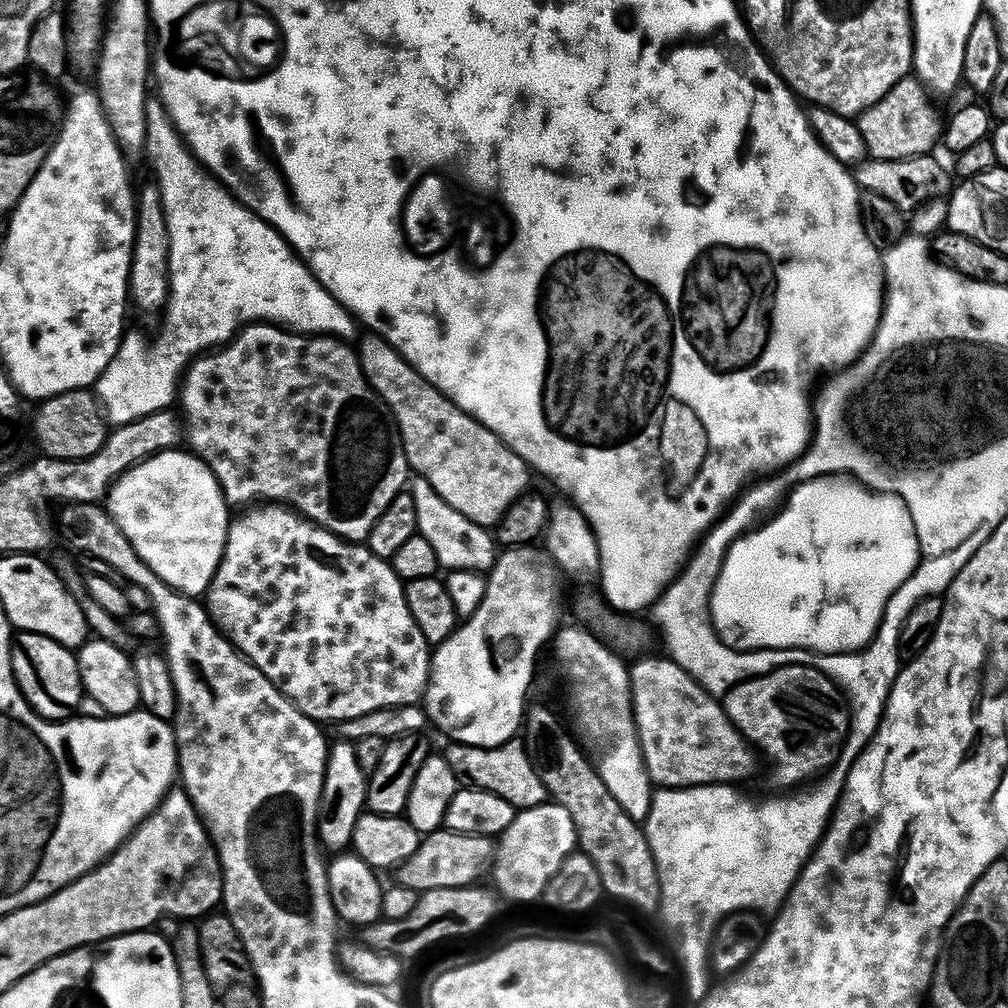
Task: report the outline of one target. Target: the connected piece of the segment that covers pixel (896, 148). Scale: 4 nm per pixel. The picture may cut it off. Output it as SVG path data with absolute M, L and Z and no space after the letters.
M909 78L898 82L882 102L878 102L870 110L866 110L858 117L858 125L862 142L866 144L866 152L874 160L909 160L915 156L926 156L933 151L935 144L939 145L942 140L941 125L936 122L936 112L928 102L929 97L925 94L923 85L915 78Z

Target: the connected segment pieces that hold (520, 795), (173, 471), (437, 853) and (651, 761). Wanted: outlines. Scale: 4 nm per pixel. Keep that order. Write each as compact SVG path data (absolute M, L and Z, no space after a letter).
M515 738L494 749L449 743L446 755L450 770L460 779L461 785L481 788L490 794L498 794L505 802L510 802L518 810L537 808L549 803L550 797L534 762L528 753L528 745L523 739Z
M180 451L149 456L125 472L106 498L106 511L162 582L183 596L200 598L212 585L224 558L230 508L212 471L194 454Z
M441 830L427 833L412 860L400 866L398 883L418 893L447 888L470 888L481 883L484 875L493 871L498 844L490 836L467 836Z
M671 658L664 660L640 660L630 668L632 715L636 720L636 733L644 755L645 770L653 785L660 790L701 788L711 784L735 785L752 772L752 756L745 743L730 722L721 701L708 695L692 675L682 670Z

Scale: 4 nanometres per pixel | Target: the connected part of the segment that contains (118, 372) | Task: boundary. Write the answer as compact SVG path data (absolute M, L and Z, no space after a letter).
M148 99L145 116L148 131L144 143L146 157L156 171L154 183L162 194L170 234L170 291L163 313L164 330L160 341L148 352L143 338L129 331L120 343L118 354L114 354L114 362L110 362L102 378L94 385L94 395L100 401L107 423L112 426L133 424L155 412L171 409L175 400L177 403L182 377L193 359L235 340L245 326L263 322L306 336L331 336L345 342L357 339L358 324L352 313L346 311L340 301L318 283L312 271L280 233L246 205L237 202L215 176L205 171L200 161L188 151L188 145L159 99Z

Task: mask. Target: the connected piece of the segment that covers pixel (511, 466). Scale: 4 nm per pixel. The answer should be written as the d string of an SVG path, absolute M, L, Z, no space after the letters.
M368 334L368 337L362 340L359 341L360 348L358 347L362 374L366 374L366 382L376 391L376 395L380 397L394 421L400 443L404 445L409 469L426 482L430 482L430 486L434 486L438 498L442 498L446 506L454 506L458 514L470 518L470 522L478 526L489 530L495 529L508 511L529 491L528 463L513 448L507 448L475 416L466 414L450 398L446 398L430 382L426 382L426 378L422 378L422 374L415 372L402 358L402 354L395 352L384 341L384 337Z

